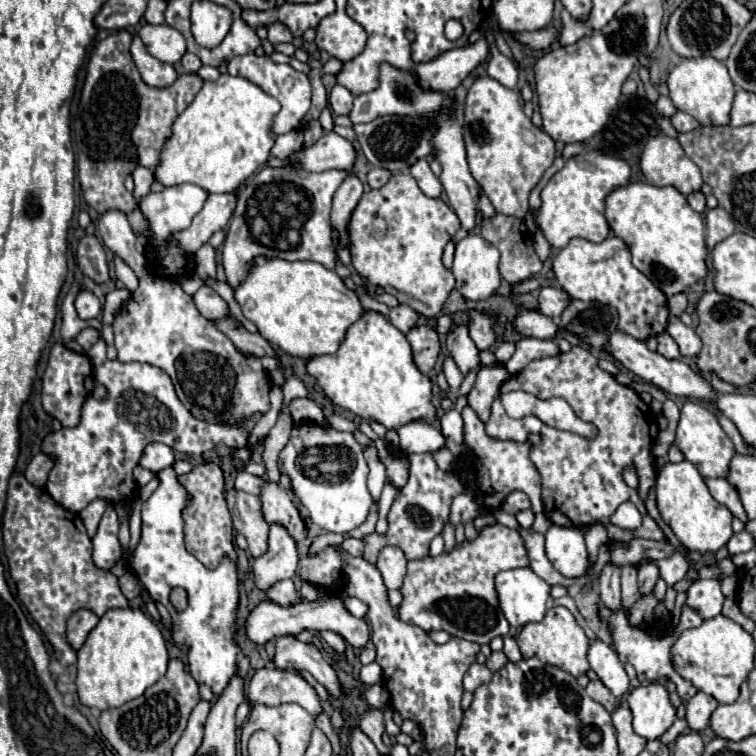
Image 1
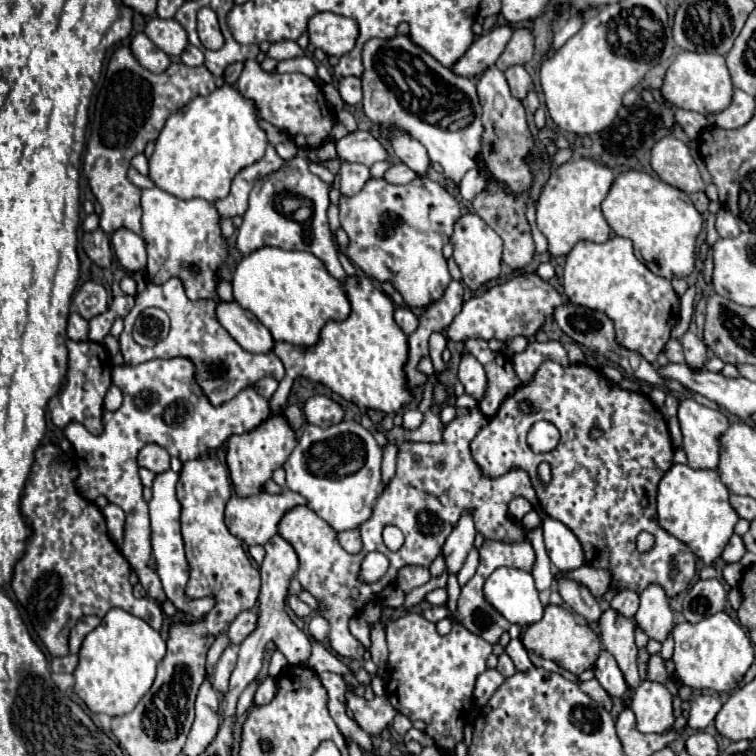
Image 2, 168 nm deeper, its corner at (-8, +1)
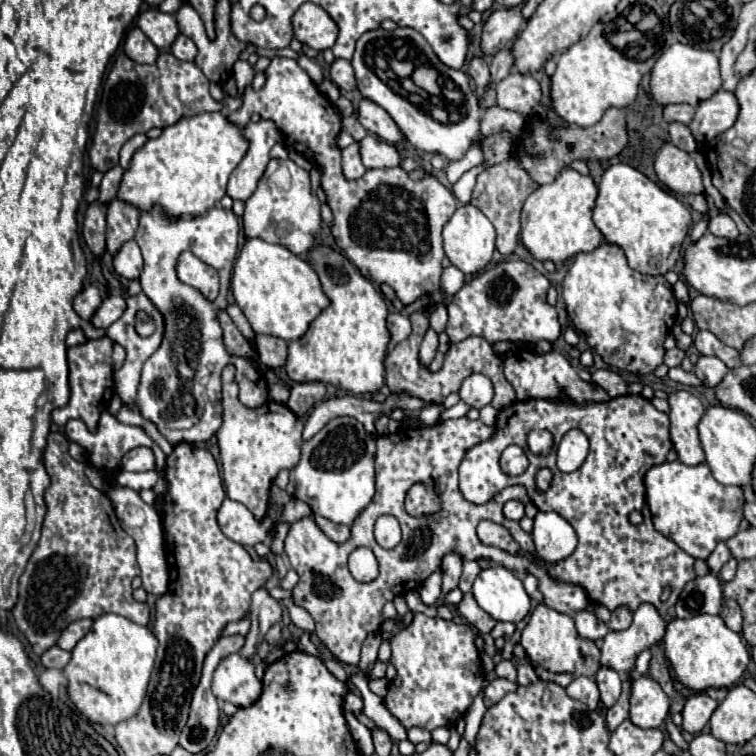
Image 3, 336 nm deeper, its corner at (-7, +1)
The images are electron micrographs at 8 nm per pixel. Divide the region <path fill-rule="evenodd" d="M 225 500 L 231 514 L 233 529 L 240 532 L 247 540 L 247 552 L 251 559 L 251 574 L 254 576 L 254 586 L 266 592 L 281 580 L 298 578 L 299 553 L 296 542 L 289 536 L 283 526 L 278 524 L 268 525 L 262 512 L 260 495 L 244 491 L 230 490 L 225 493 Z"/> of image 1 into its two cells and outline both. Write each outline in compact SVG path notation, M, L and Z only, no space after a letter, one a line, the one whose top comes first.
M233 489L225 493L225 500L233 529L247 540L250 559L262 556L268 548L269 525L263 516L260 495Z
M269 525L268 548L262 556L251 560L254 586L266 592L281 580L298 578L299 553L296 542L283 526Z

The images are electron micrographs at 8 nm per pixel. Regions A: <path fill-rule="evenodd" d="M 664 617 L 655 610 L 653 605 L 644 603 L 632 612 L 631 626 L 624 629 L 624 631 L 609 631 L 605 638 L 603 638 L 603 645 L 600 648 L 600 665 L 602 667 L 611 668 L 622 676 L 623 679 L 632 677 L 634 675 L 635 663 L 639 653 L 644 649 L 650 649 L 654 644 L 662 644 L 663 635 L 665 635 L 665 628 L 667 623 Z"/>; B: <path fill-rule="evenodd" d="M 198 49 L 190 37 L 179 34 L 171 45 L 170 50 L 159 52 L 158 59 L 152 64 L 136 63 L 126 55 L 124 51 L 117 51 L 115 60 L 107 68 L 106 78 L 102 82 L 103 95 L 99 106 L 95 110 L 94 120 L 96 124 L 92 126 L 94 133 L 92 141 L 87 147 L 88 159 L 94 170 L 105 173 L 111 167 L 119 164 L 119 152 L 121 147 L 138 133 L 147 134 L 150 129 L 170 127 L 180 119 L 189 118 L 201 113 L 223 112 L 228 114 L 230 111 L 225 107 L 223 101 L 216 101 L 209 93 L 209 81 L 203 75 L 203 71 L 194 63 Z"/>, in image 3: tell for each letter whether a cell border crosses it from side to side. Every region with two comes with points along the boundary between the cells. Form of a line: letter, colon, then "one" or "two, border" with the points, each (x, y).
A: one
B: two, border (169, 51), (177, 58), (193, 62)

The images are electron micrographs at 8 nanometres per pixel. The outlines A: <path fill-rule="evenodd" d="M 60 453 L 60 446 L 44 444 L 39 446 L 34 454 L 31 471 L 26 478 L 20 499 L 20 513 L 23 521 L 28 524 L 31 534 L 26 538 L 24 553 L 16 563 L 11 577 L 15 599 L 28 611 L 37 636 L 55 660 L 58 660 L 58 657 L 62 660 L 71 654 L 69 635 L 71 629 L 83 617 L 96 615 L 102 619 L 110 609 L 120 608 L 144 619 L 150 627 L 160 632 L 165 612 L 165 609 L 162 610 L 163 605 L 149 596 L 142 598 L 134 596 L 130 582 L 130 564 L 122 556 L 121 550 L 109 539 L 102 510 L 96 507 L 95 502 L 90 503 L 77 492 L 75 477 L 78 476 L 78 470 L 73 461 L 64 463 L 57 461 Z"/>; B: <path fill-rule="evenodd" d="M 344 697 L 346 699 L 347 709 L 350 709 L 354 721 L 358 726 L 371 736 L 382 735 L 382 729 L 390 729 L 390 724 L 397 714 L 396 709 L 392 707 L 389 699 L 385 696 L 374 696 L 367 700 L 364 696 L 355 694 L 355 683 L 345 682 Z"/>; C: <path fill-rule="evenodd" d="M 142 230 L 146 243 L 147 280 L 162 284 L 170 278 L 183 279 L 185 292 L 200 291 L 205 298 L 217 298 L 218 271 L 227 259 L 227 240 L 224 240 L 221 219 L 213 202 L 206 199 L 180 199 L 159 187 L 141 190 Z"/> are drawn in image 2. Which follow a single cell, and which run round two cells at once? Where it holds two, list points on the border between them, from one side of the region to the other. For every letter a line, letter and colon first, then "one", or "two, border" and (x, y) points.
A: one
B: one
C: one

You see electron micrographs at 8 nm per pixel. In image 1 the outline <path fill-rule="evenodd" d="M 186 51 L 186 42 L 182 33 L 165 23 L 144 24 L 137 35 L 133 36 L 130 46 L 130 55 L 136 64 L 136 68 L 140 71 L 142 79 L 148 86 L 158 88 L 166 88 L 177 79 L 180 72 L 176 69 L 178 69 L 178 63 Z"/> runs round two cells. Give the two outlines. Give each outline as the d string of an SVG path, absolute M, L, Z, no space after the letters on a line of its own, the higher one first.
M144 24L137 33L146 51L160 62L178 66L187 47L182 33L168 24Z
M138 35L132 38L130 55L148 86L166 88L166 86L172 85L180 74L179 70L176 71L177 66L165 64L151 56Z

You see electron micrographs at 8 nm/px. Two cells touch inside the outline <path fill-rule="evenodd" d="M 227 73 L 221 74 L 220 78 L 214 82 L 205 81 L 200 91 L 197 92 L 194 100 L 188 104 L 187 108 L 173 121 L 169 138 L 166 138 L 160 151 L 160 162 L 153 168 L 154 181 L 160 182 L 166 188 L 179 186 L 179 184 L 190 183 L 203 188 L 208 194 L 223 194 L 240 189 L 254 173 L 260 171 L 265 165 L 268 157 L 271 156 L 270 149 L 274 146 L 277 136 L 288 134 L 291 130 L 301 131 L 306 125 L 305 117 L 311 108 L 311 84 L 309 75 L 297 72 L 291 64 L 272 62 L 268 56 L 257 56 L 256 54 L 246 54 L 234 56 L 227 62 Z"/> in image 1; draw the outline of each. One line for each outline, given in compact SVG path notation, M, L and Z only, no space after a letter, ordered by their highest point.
M246 54L234 56L227 62L227 74L240 76L256 84L269 96L273 96L280 103L280 111L272 118L272 132L281 136L288 134L291 130L301 131L306 125L305 117L311 108L311 84L309 75L297 72L291 64L272 62L268 56L257 56Z
M221 74L220 78L214 82L205 81L200 91L197 92L194 100L188 104L187 108L173 121L171 133L169 138L166 138L164 145L160 151L160 162L153 168L154 181L160 182L166 188L171 186L179 186L179 184L190 183L203 188L208 194L223 194L233 192L233 190L240 189L245 181L247 181L254 173L260 171L265 165L268 157L271 156L270 149L274 146L277 134L272 132L272 118L278 111L280 111L280 103L273 96L266 94L264 90L258 88L256 84L252 84L250 80L240 76L230 76L230 74Z

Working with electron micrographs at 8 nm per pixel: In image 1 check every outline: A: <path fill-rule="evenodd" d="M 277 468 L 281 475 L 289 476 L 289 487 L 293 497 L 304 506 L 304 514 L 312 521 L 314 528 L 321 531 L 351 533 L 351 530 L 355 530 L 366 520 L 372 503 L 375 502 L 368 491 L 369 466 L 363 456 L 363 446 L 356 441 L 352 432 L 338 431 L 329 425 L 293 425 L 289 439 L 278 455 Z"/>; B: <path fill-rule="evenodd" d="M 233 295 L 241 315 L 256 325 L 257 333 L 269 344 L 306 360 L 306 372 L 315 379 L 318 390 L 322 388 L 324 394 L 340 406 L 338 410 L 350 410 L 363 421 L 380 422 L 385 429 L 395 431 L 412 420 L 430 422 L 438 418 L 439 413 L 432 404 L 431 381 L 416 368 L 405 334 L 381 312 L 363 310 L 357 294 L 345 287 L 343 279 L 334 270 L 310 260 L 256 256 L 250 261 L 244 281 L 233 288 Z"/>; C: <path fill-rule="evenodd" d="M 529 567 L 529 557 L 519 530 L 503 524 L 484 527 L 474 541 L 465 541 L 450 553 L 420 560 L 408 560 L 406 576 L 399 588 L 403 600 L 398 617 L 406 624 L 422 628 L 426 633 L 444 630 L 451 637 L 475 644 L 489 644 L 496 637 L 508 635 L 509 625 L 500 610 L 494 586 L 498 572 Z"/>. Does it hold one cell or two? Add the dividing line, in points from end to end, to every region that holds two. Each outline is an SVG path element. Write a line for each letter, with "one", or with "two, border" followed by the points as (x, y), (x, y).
A: one
B: two, border (364, 310), (345, 330), (343, 338), (333, 353), (312, 355), (306, 360)
C: one

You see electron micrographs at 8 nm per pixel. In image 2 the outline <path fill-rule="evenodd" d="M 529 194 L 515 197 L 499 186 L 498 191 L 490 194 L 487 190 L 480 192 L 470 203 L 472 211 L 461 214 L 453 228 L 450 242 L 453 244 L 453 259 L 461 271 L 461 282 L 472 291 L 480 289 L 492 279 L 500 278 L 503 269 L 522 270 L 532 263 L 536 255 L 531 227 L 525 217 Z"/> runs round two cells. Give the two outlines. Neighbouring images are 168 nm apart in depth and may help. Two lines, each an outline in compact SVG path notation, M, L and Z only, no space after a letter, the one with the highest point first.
M499 186L498 191L490 194L487 190L480 192L474 197L470 203L472 211L478 214L484 223L488 224L493 231L496 231L500 239L503 241L502 259L503 265L508 265L508 271L522 270L528 263L532 263L534 255L536 255L536 247L534 247L533 237L531 235L531 227L525 217L525 209L529 194L521 197L515 197L505 192L503 187Z
M473 211L467 212L465 215L461 214L460 219L457 219L456 225L454 225L450 242L454 247L452 257L460 268L463 285L476 291L492 279L502 277L503 272L500 272L500 267L503 269L503 241L478 214Z

